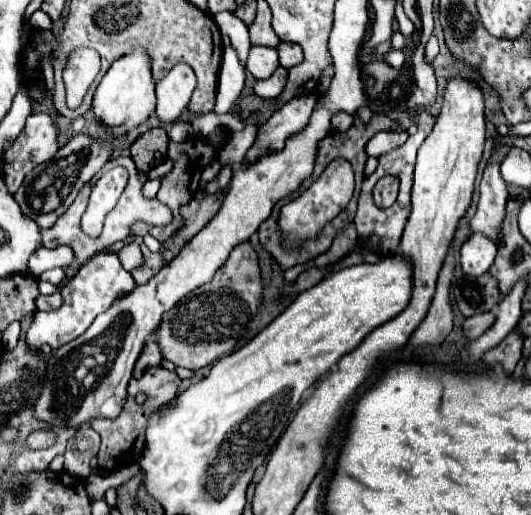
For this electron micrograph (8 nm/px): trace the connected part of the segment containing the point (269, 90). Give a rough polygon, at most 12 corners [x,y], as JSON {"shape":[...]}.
{"shape":[[279,66],[267,80],[255,82],[255,94],[277,98],[287,82],[287,70]]}

